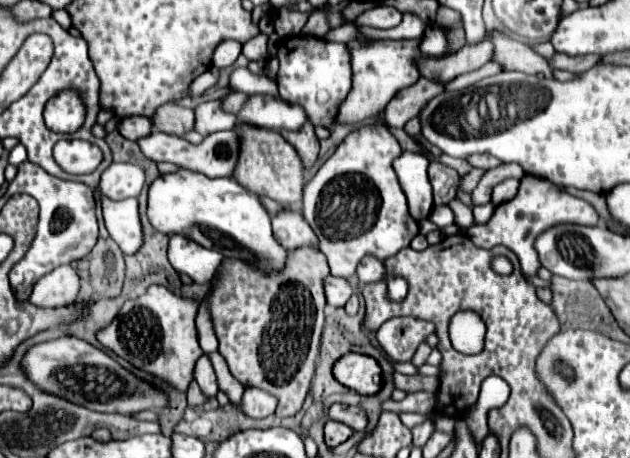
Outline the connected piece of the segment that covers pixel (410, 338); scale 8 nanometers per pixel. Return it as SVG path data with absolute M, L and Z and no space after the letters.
M396 317L386 321L378 331L376 339L386 351L386 355L398 363L412 361L416 349L428 335L436 333L434 323L414 319L414 317Z

